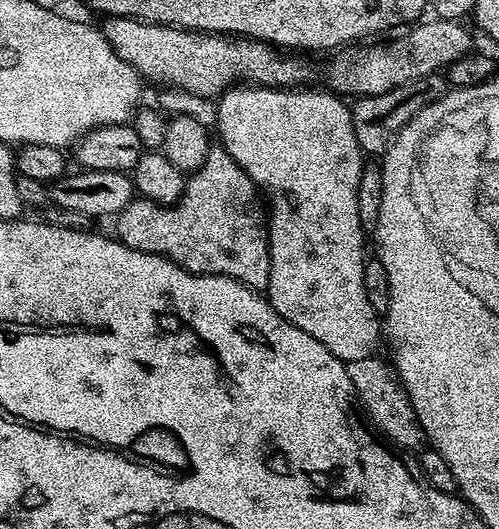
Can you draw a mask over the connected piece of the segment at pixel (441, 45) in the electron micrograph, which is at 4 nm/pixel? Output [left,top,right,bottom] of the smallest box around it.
[331,18,473,98]

